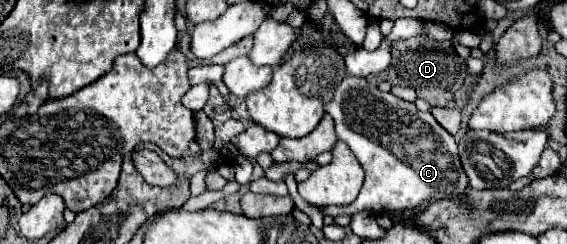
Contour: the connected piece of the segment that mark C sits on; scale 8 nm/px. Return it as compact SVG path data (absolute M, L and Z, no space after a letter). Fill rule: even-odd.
M346 75L342 83L336 87L334 97L330 103L324 105L326 113L332 115L336 125L336 135L342 139L358 163L362 165L366 177L364 185L360 189L360 195L350 205L338 205L338 207L326 207L324 215L354 215L360 211L370 213L386 213L386 211L404 211L404 209L418 209L420 205L436 199L450 199L466 197L468 189L468 177L464 175L460 157L458 157L458 143L456 139L432 117L430 111L418 111L414 103L408 103L392 93L382 93L376 85L368 83L364 77Z

